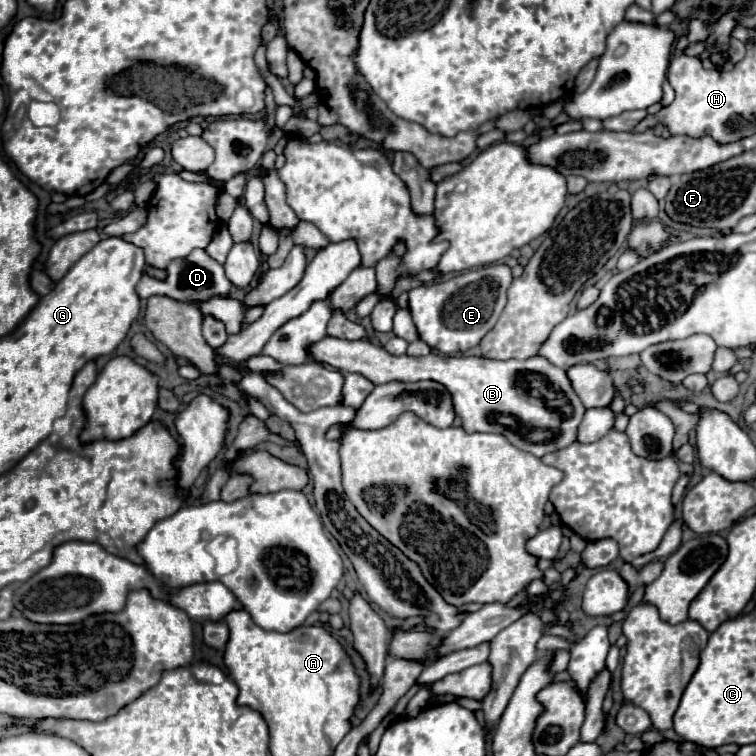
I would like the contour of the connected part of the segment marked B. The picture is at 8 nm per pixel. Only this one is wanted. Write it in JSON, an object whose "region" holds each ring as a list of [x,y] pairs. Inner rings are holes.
{"region":[[[324,337],[308,347],[312,361],[330,365],[338,371],[360,373],[374,385],[388,381],[442,381],[452,393],[454,411],[462,417],[462,427],[468,433],[502,433],[514,447],[528,451],[536,457],[564,449],[576,437],[576,429],[584,417],[586,407],[574,393],[566,371],[552,365],[544,357],[530,359],[486,359],[486,357],[442,357],[430,353],[426,357],[390,355],[384,347],[372,341],[344,341]],[[530,431],[548,431],[546,439],[530,439]]]}

